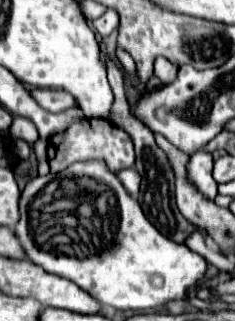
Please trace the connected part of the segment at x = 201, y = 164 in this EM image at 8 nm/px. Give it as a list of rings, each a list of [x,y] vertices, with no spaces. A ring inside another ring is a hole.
[[[198,152],[190,158],[188,162],[188,172],[190,172],[190,178],[192,182],[198,186],[198,190],[214,200],[216,194],[218,194],[218,184],[216,180],[212,178],[212,154],[210,152]]]

